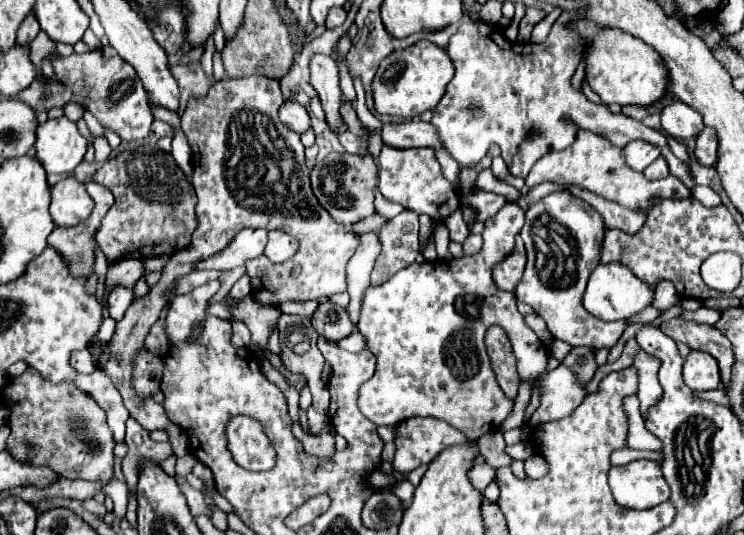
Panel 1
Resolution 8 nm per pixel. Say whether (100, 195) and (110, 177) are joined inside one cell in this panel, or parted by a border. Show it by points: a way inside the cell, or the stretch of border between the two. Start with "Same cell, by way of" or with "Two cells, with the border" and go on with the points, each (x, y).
Two cells, with the border (91, 181), (98, 183), (100, 186), (105, 186), (114, 197), (113, 206), (103, 217), (101, 226), (95, 235), (98, 248)

